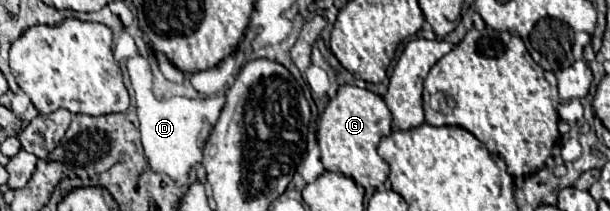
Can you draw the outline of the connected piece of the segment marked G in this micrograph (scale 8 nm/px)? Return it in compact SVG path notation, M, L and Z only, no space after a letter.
M341 86L319 120L317 142L321 148L321 164L329 172L353 178L363 188L379 188L389 176L387 162L377 154L379 142L387 134L391 134L391 112L383 98L365 88Z

